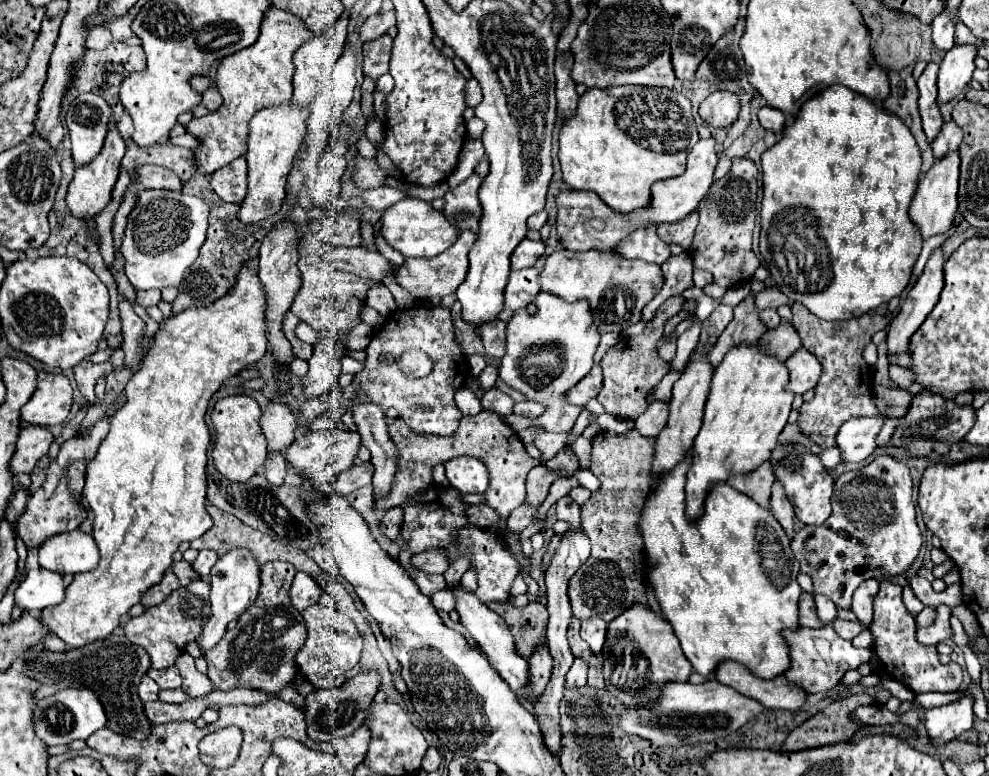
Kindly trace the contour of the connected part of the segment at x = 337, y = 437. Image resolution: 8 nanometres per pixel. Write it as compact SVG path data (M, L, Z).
M322 429L322 431L308 431L302 437L298 437L288 449L286 449L286 459L290 461L292 469L298 475L310 477L310 483L314 487L322 487L324 483L332 483L342 471L350 469L358 457L360 451L360 435L358 431L348 431L348 429Z

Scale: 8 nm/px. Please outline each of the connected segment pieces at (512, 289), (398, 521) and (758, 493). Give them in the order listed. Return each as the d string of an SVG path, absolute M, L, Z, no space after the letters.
M536 267L512 271L508 285L504 289L504 309L518 311L528 307L528 303L532 303L538 291L540 291L540 275Z
M392 507L386 513L382 513L382 531L386 533L388 539L398 539L400 529L404 521L404 509L402 507Z
M764 461L754 471L748 471L742 475L732 475L728 479L728 483L732 483L732 487L746 493L748 497L752 497L762 507L768 507L768 503L770 503L770 487L774 481L776 479L772 475L772 465L768 461Z

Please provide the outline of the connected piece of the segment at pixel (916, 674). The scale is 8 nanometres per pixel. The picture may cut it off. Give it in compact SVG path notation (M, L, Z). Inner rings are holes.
M880 579L880 591L874 597L874 619L870 623L870 633L874 637L872 651L880 659L884 671L890 679L906 685L914 693L954 693L962 683L962 667L946 667L938 661L936 647L922 645L916 639L916 621L914 615L904 609L902 587L890 579Z

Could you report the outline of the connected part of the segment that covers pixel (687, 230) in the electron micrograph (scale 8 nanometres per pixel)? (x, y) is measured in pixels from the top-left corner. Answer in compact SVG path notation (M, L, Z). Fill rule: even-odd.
M692 211L688 217L684 217L678 223L662 223L662 225L658 225L658 235L666 243L678 243L684 249L688 249L688 245L692 243L692 235L694 235L696 225L698 225L698 211Z

